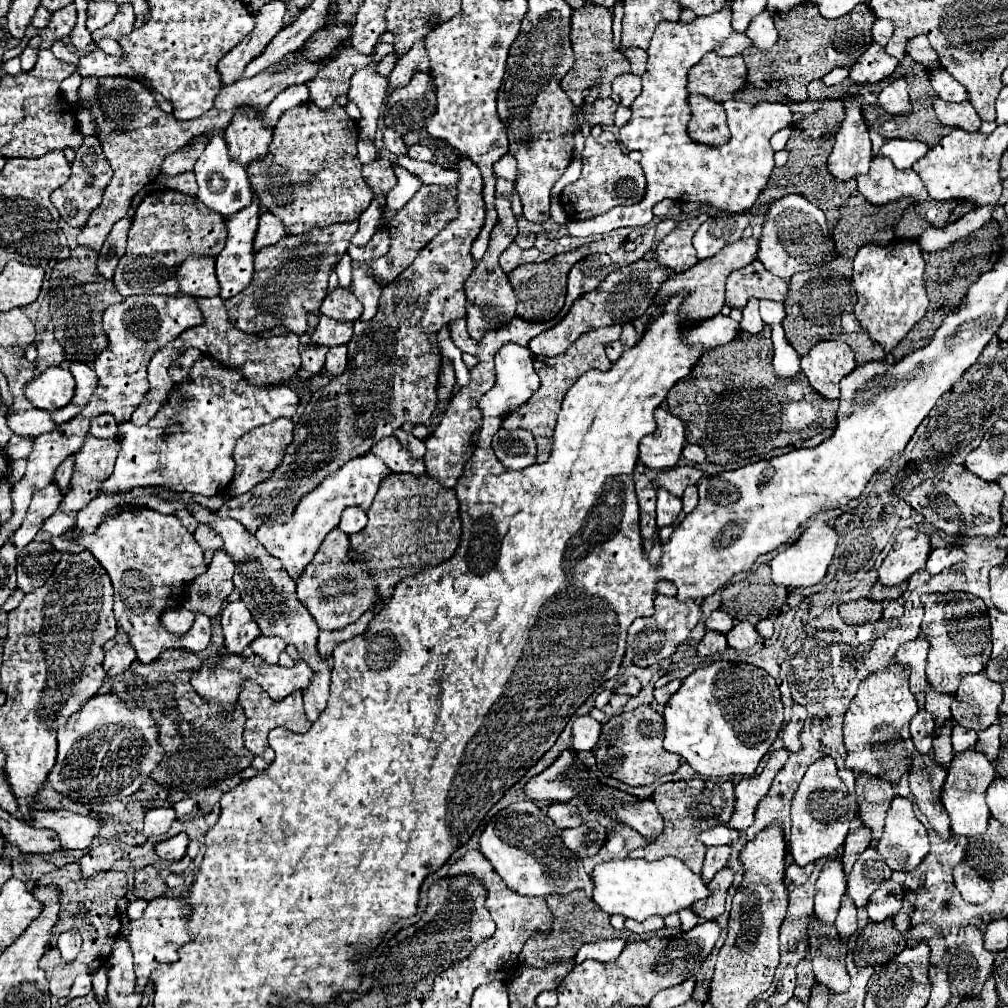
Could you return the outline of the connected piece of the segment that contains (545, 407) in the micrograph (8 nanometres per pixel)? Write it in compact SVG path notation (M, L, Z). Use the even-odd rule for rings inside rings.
M608 326L608 328L596 328L592 332L586 332L584 336L580 336L580 340L576 340L568 352L556 356L556 358L548 358L548 356L536 356L534 360L534 366L536 366L536 372L538 376L542 378L542 384L538 388L538 392L526 402L522 404L520 408L512 410L506 420L504 420L504 428L512 430L512 428L524 428L524 430L530 430L536 438L536 444L538 444L538 462L544 462L548 460L550 456L550 450L552 450L552 436L554 436L554 426L556 426L556 418L558 418L558 412L560 412L560 404L562 404L562 398L564 394L568 392L568 388L588 370L592 368L600 368L600 370L608 370L612 366L612 362L608 360L604 348L612 342L612 340L618 340L620 338L620 332L622 328L620 326Z

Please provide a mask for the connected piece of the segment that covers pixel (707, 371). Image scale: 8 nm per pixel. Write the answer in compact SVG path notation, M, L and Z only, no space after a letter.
M770 328L752 336L748 332L738 332L736 338L720 348L708 350L700 364L680 380L666 396L668 412L680 418L686 426L686 440L690 444L700 444L712 464L734 464L744 462L752 456L766 454L774 448L784 448L796 440L808 440L826 428L836 426L838 400L826 400L810 384L808 378L798 372L794 382L782 376L776 376L772 368L772 340Z

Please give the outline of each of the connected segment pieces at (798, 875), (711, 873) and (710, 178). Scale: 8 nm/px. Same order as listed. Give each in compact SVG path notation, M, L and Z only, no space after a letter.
M792 862L792 864L786 866L786 878L788 878L790 882L794 882L794 884L804 884L804 882L810 878L812 870L814 870L814 864L798 866L798 864Z
M716 846L706 850L706 858L702 866L702 878L706 880L706 884L716 876L716 872L720 872L726 866L728 858L730 858L730 846Z
M722 8L720 12L714 12L710 16L698 16L690 24L664 20L656 26L656 32L648 48L646 72L642 76L642 94L630 106L632 108L630 122L620 128L622 144L632 150L638 148L642 152L640 164L648 180L646 196L636 206L616 206L598 218L570 222L568 224L570 236L588 238L608 234L624 226L630 228L644 226L650 222L654 204L672 198L678 202L700 202L716 206L720 210L734 212L732 216L708 218L708 222L700 226L700 230L694 234L692 240L698 252L698 260L706 260L718 254L724 246L738 242L742 238L742 232L748 226L748 216L742 212L750 210L758 194L764 190L774 168L774 150L782 150L790 138L793 127L788 124L792 124L792 110L788 104L762 102L754 106L742 100L728 100L724 102L724 108L728 112L728 126L732 132L728 144L718 148L694 146L694 142L688 138L690 106L688 106L686 74L694 64L700 62L700 58L706 52L716 52L718 50L716 46L722 38L724 42L728 42L728 22L730 22L730 8Z

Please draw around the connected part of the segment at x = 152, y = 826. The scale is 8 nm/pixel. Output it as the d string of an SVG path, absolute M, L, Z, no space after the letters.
M152 808L152 810L148 810L148 814L144 816L144 836L156 838L156 836L166 834L174 820L176 820L174 808Z

